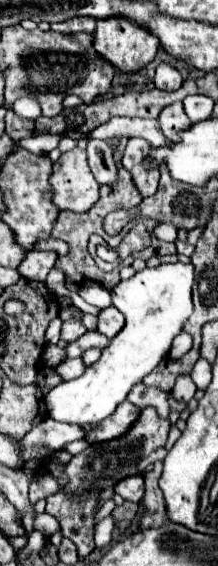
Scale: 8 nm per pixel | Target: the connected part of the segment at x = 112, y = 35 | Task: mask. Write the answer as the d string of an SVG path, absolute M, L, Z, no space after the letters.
M110 17L102 21L96 19L94 49L124 73L136 73L156 57L160 49L160 41L154 37L154 33L150 33L148 29L142 29L142 25L134 25L134 21L130 21L128 17Z

